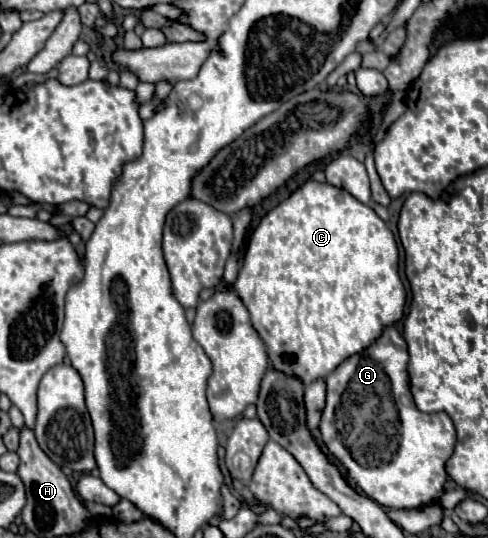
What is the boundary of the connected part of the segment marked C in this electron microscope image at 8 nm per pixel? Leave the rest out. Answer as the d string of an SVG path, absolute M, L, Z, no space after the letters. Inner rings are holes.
M313 179L305 181L299 189L295 189L285 201L281 201L259 221L259 225L251 233L243 267L237 275L237 281L233 283L233 289L243 301L243 305L249 309L251 323L259 333L259 337L263 339L263 343L267 345L271 367L287 375L297 375L305 385L315 379L327 377L327 373L331 373L331 369L335 369L335 365L339 365L343 357L351 357L351 353L359 353L359 349L367 349L367 341L371 341L371 337L379 337L379 329L383 329L383 325L393 325L395 321L399 321L403 317L403 307L405 307L405 287L399 277L399 251L395 237L387 229L385 221L369 205L357 201L349 191L333 187L329 183L317 183Z

